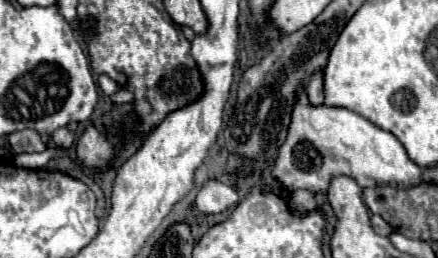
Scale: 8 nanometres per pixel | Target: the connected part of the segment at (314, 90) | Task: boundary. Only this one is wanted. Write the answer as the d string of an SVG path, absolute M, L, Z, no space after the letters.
M323 70L321 74L313 74L313 82L307 86L307 94L311 104L321 104L323 102Z

